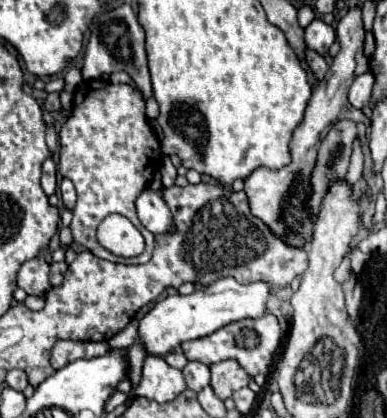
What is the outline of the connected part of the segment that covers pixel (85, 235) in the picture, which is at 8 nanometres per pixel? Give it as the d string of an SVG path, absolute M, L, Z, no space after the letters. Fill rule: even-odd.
M95 79L95 81L83 81L73 97L73 111L67 117L67 121L63 123L61 131L59 131L59 171L63 177L71 179L75 189L77 189L77 203L73 207L73 221L71 221L71 233L75 243L87 247L95 257L99 259L107 259L113 263L125 263L125 265L141 265L147 263L151 259L153 253L153 233L147 231L135 213L135 199L137 195L151 183L155 169L159 169L161 165L161 145L153 133L153 129L147 123L145 117L145 99L143 95L133 89L131 85L113 85L109 81L103 79ZM111 213L121 213L123 217L131 219L131 223L135 223L135 227L143 233L145 237L145 253L135 257L135 259L123 259L123 257L115 257L111 255L107 249L103 249L97 239L95 239L95 231L97 225Z

